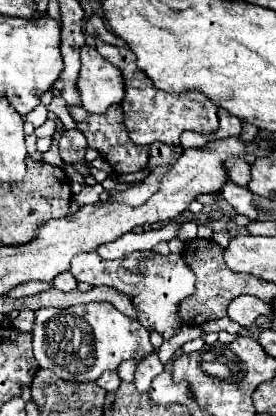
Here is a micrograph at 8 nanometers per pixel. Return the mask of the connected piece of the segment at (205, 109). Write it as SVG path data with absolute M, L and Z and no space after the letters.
M97 41L97 51L123 73L125 99L121 107L125 111L125 125L133 143L151 145L155 141L161 141L165 145L179 145L179 137L183 131L209 135L219 129L217 107L213 107L213 103L205 99L205 95L197 95L197 91L193 95L183 95L181 99L175 99L175 95L165 95L163 91L157 91L157 87L149 83L147 75L135 65L135 55L131 55L131 49L121 49Z

